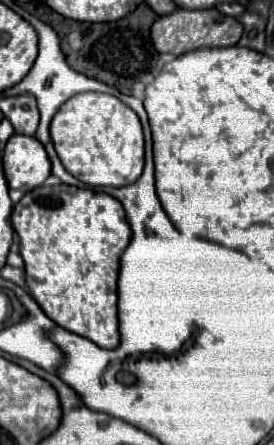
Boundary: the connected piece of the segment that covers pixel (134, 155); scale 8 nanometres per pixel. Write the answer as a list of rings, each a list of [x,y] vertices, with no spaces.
[[[76,94],[50,122],[50,138],[64,168],[88,186],[128,186],[144,168],[144,134],[134,110],[110,94]]]

